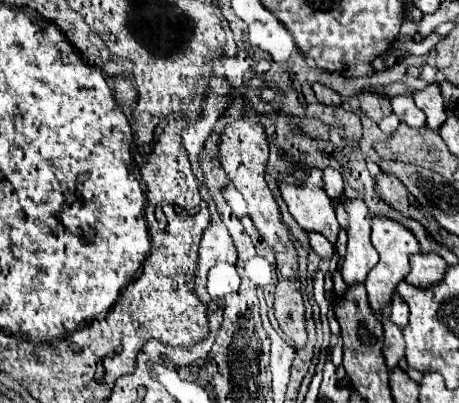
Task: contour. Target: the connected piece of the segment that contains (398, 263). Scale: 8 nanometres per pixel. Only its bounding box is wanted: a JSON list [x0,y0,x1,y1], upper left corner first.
[364,217,420,315]

